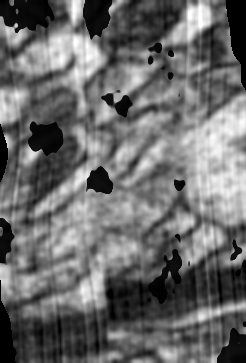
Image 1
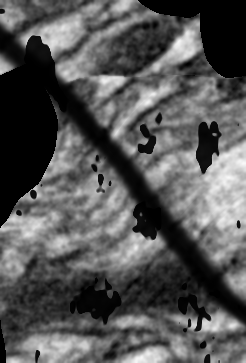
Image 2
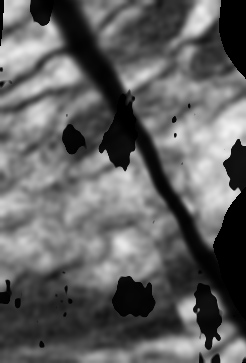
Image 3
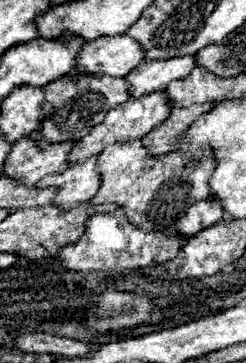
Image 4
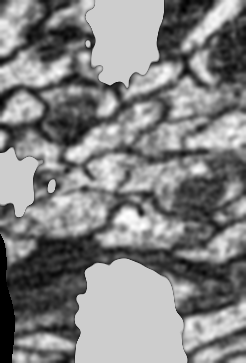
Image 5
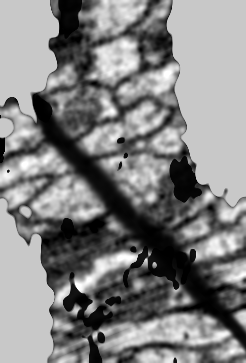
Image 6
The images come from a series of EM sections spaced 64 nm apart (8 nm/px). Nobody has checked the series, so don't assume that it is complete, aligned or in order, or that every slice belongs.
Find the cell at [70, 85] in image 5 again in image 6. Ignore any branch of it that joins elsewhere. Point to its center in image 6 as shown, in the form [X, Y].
[77, 110]

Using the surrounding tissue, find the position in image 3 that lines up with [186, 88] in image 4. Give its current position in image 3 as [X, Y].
[167, 85]

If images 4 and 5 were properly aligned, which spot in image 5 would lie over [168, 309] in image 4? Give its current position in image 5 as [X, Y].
[181, 297]

